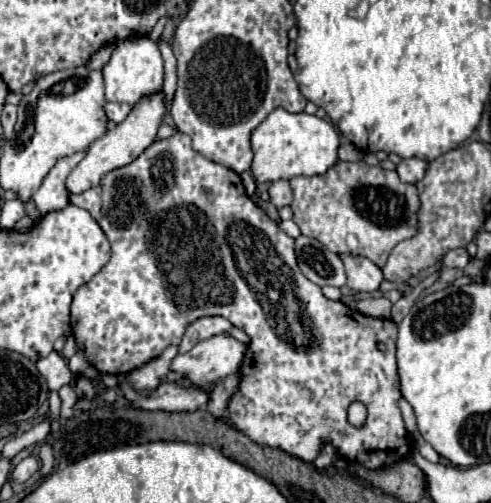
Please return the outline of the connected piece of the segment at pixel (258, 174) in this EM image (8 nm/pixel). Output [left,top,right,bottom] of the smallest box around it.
[250,107,338,183]

